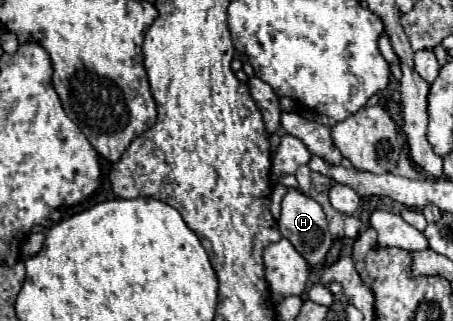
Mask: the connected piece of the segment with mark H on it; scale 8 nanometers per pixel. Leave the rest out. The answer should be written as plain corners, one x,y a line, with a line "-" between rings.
289,188
287,194
281,200
281,218
279,218
279,232
299,250
299,254
309,262
311,268
321,270
325,254
331,248
331,234
327,230
327,220
325,212
319,202
315,202
309,194
303,194
301,190

